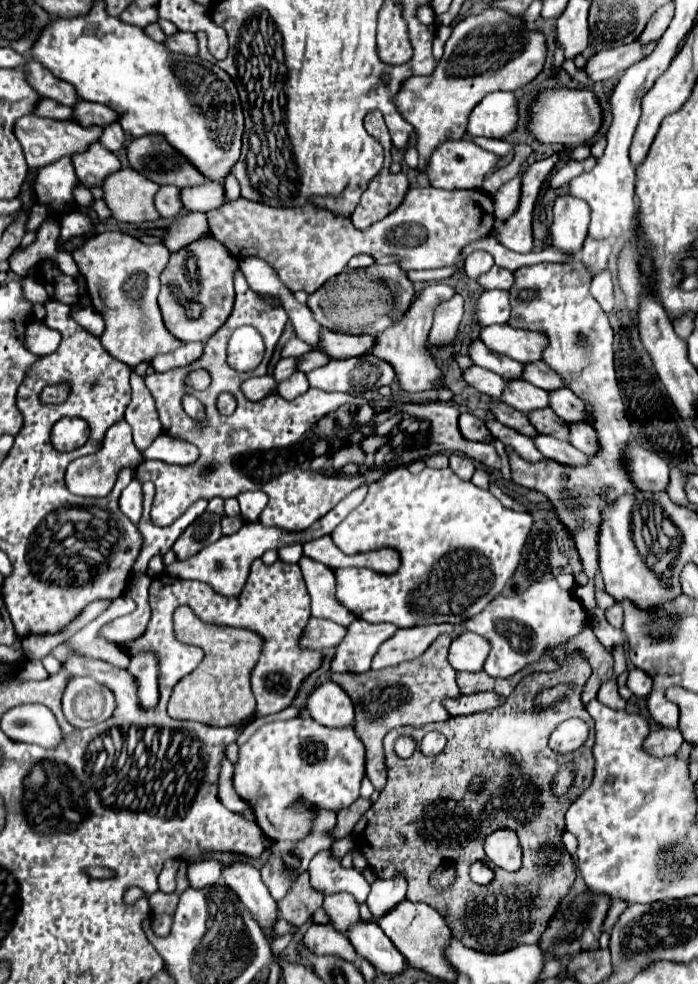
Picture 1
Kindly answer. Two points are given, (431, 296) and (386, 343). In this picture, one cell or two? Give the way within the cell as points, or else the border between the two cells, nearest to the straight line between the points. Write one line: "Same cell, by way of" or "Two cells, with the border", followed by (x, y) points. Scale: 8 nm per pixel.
Same cell, by way of (406, 320)

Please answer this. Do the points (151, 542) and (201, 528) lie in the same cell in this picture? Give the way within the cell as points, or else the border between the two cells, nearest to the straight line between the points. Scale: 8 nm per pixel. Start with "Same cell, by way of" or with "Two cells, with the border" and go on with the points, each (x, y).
Two cells, with the border (171, 549), (176, 539), (196, 519), (201, 518), (205, 512)

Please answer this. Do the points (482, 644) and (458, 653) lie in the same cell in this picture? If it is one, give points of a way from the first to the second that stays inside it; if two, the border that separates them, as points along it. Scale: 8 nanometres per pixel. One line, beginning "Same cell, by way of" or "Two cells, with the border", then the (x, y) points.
Same cell, by way of (470, 648)

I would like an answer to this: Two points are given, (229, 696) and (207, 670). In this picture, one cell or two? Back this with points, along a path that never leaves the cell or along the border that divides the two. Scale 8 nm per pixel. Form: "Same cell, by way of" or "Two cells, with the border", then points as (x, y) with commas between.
Same cell, by way of (221, 677)

